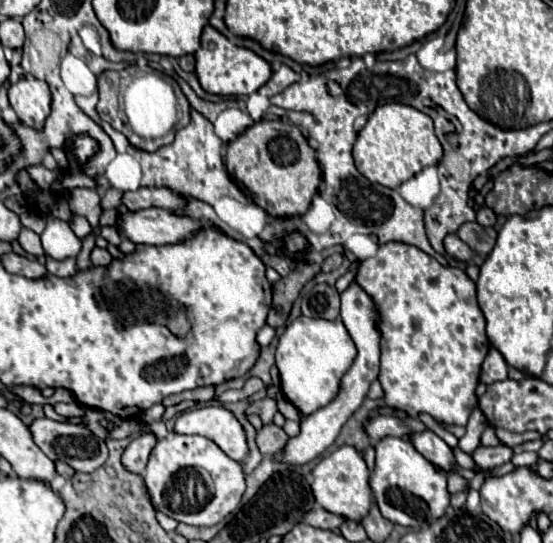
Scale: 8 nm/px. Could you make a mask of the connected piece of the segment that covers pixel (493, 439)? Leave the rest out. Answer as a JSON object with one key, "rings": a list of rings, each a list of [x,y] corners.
{"rings":[[[490,425],[484,429],[484,433],[482,433],[482,437],[480,437],[480,443],[482,443],[484,447],[496,447],[496,445],[502,445],[500,439],[496,437],[494,427],[490,427]]]}

